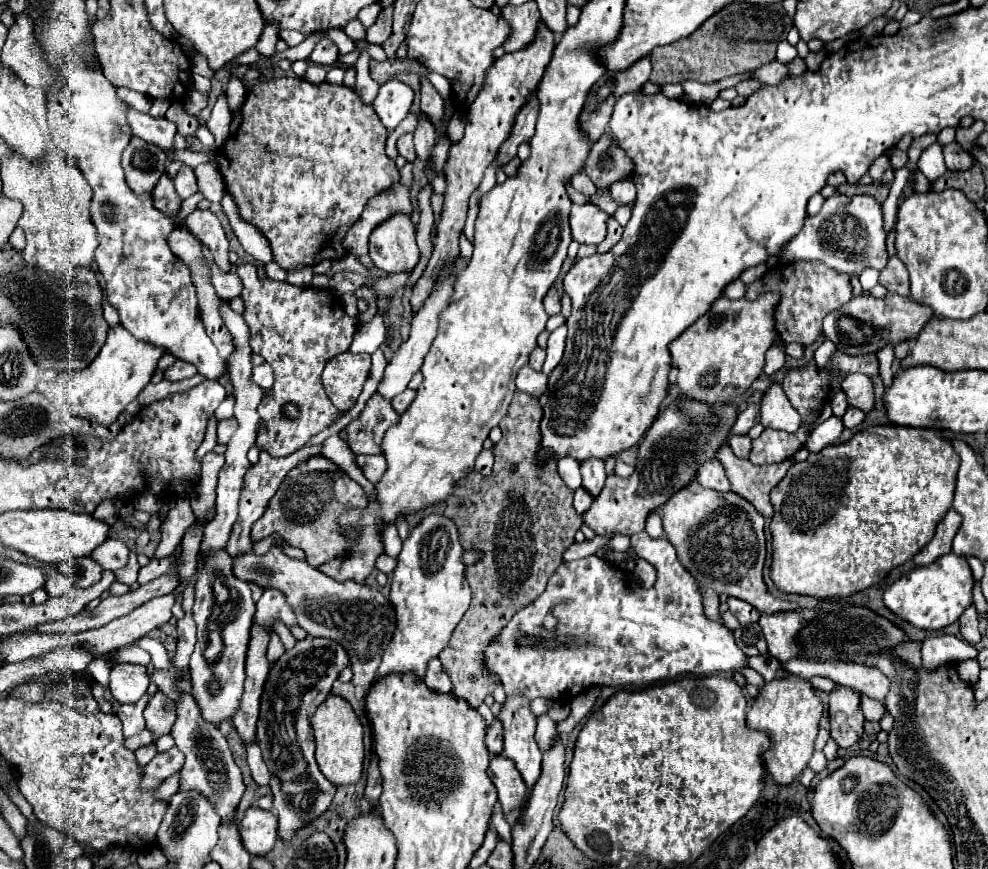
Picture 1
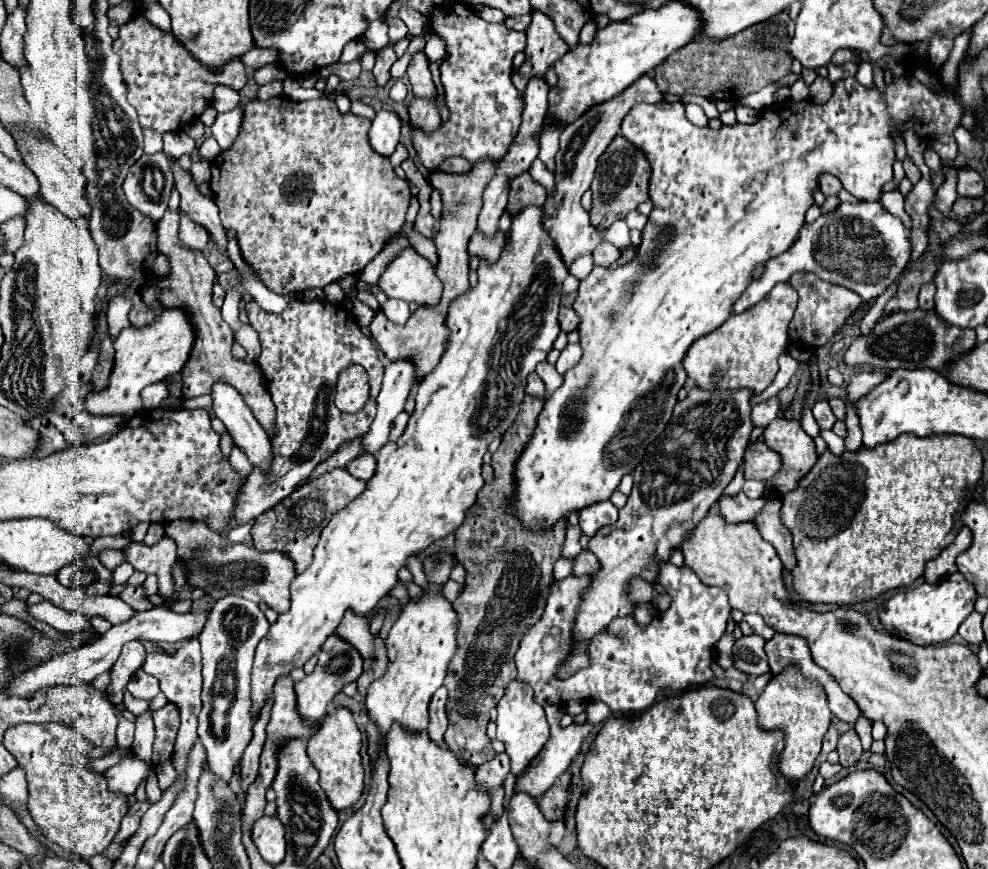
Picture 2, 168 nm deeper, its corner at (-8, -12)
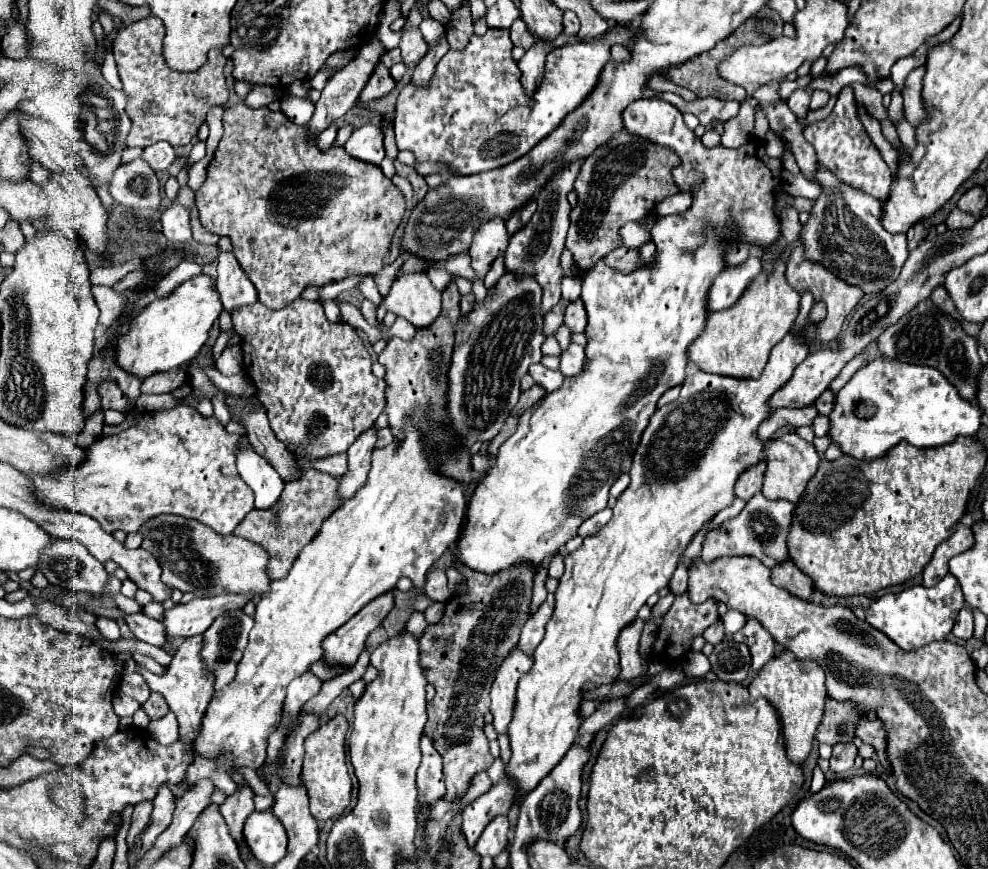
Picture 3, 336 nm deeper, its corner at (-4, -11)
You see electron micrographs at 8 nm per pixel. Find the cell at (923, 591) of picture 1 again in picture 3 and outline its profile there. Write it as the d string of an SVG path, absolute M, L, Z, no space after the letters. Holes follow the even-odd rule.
M948 573L934 587L914 585L914 587L904 589L898 595L888 593L888 595L876 599L866 611L866 621L872 627L876 627L878 631L886 633L904 651L912 651L912 649L920 649L932 641L946 639L948 633L952 631L954 619L962 607L964 607L964 595L960 591L960 583L952 573Z

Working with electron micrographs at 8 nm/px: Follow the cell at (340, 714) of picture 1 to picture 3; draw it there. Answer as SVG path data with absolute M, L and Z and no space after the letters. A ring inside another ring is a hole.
M336 715L330 721L322 723L312 735L306 739L306 755L302 763L302 779L310 797L310 811L318 821L340 817L350 805L352 779L348 775L346 765L346 731L348 721L344 715Z

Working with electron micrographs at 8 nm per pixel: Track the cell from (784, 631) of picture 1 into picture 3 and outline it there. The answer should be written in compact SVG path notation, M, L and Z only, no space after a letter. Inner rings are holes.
M862 719L858 721L858 727L856 727L856 737L860 737L864 743L868 745L874 745L876 753L878 753L878 761L888 767L888 759L886 759L886 751L884 751L884 731L880 727L880 721L870 721L870 719Z

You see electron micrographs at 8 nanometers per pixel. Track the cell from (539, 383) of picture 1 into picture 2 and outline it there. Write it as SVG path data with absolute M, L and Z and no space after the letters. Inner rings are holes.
M532 372L528 376L528 386L526 386L526 394L534 394L534 396L542 396L544 394L544 382L540 380L540 376L536 372Z

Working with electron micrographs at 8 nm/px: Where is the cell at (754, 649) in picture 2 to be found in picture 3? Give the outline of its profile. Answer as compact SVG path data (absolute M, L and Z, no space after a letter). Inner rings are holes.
M722 641L714 647L714 653L708 657L712 663L712 673L722 681L742 683L750 673L752 653L744 643Z

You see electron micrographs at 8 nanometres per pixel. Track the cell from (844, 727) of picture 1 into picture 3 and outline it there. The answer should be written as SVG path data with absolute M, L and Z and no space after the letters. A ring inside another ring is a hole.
M836 743L834 753L830 757L830 769L834 773L850 771L854 767L854 757L858 755L858 749L854 743Z

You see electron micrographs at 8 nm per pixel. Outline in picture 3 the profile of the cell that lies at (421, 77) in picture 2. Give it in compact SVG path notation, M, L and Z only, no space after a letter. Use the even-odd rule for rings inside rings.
M410 27L404 31L400 49L402 49L402 59L406 65L418 63L428 53L428 45L426 45L420 29L416 29L416 27Z

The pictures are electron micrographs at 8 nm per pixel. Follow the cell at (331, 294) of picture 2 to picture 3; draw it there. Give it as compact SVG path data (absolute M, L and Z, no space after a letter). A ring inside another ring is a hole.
M335 300L323 301L322 306L329 321L332 321L332 323L342 321L339 305Z

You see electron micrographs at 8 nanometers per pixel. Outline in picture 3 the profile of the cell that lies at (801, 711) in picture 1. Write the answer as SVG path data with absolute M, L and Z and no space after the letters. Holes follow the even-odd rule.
M784 651L782 655L774 657L772 663L768 663L768 667L764 667L764 671L760 671L752 679L748 691L750 691L750 701L764 697L778 711L782 723L782 735L786 743L786 755L792 763L802 765L810 755L814 735L824 717L824 705L828 697L824 687L824 671L816 667L816 663L798 661L790 651Z

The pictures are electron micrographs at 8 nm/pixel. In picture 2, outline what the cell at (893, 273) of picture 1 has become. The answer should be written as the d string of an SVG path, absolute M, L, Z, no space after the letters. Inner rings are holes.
M924 284L924 288L920 290L920 296L918 296L922 310L934 310L934 294L936 294L936 286Z

